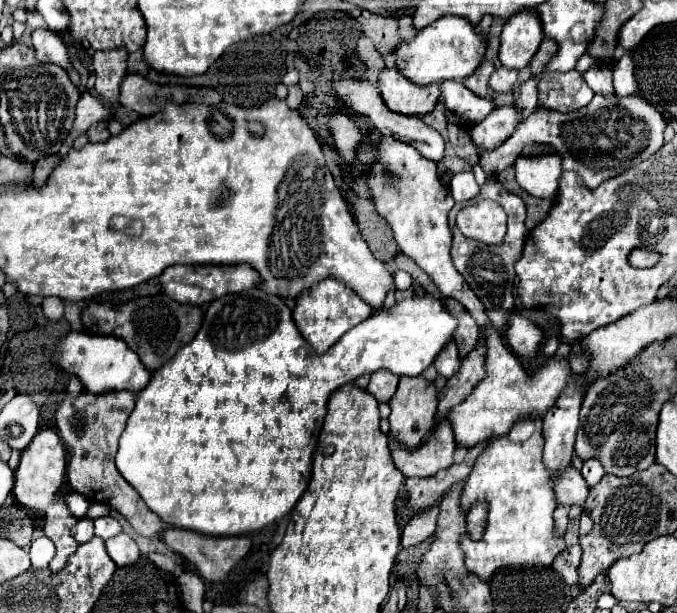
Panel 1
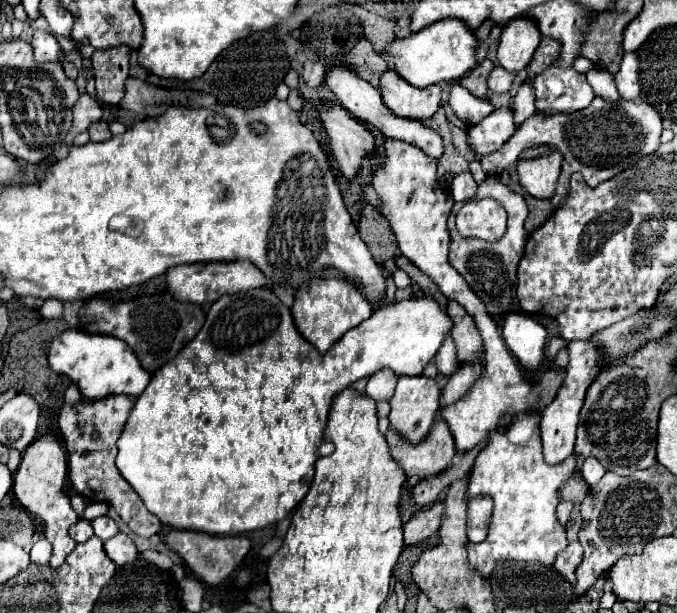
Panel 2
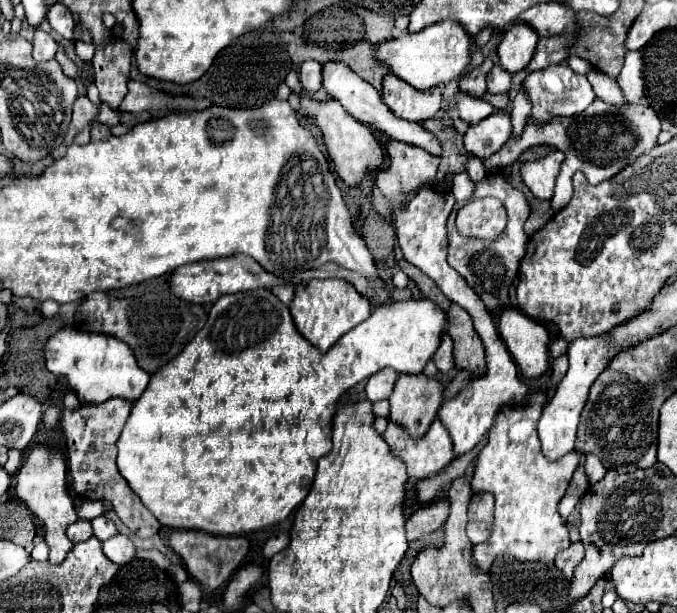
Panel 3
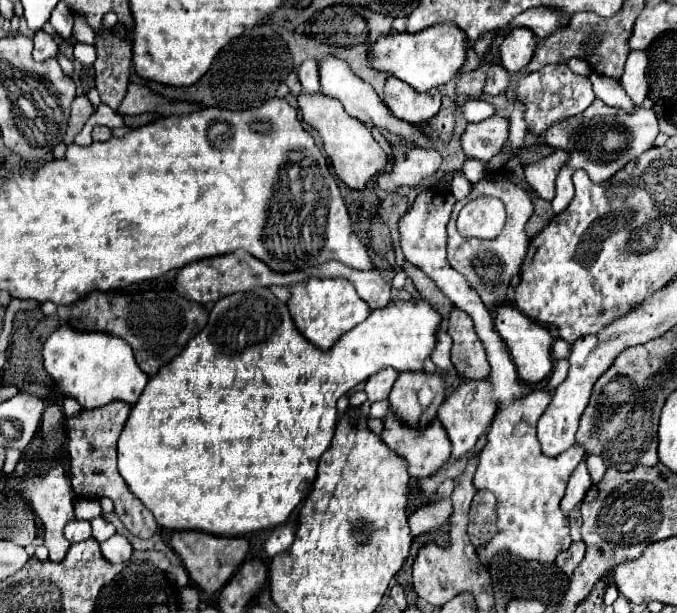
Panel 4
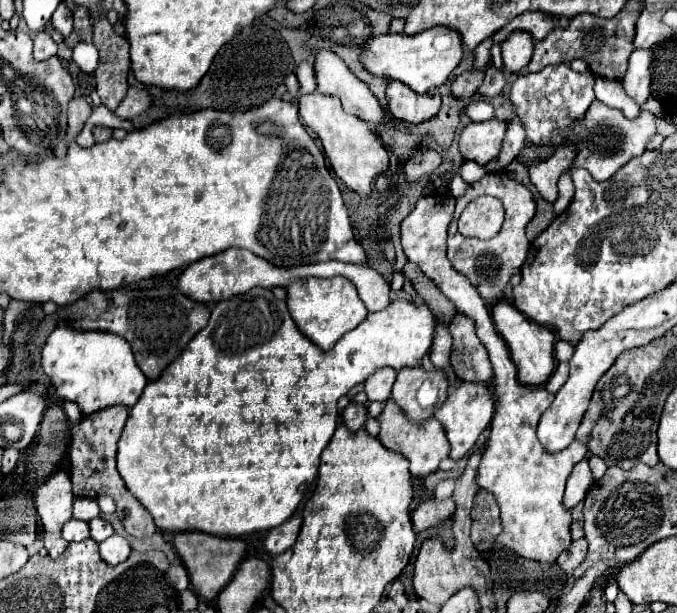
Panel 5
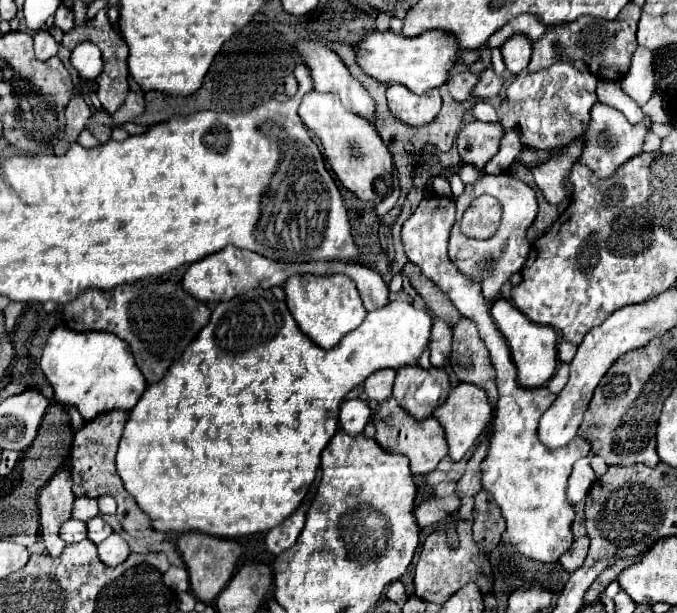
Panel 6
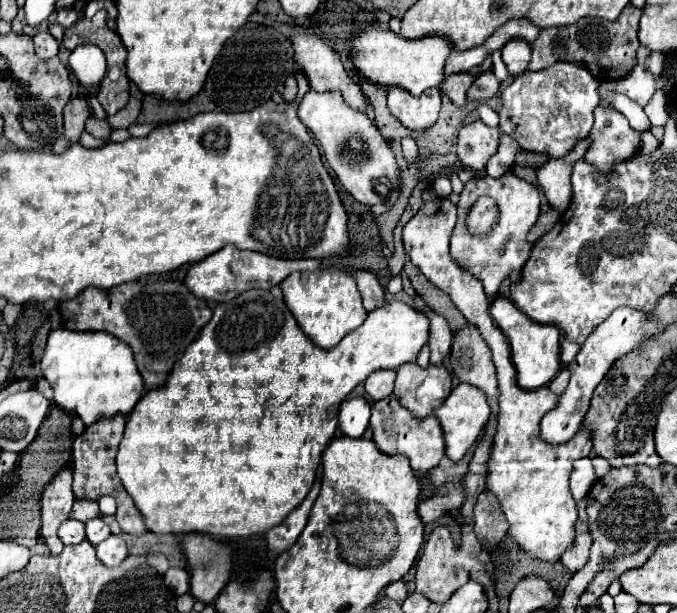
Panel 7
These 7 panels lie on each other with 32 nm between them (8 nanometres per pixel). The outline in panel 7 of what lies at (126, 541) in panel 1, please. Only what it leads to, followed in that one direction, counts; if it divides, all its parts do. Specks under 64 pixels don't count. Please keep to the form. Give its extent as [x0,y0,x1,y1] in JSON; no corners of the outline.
[96,534,128,566]

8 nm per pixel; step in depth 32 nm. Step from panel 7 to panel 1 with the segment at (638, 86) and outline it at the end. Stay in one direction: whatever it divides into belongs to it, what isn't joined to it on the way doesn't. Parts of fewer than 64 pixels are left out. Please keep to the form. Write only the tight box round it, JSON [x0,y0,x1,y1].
[614,54,636,96]

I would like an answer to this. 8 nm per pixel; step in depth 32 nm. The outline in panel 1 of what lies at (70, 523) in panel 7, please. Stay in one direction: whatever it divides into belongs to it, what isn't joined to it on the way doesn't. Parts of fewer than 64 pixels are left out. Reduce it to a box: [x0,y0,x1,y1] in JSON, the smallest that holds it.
[72,518,94,544]

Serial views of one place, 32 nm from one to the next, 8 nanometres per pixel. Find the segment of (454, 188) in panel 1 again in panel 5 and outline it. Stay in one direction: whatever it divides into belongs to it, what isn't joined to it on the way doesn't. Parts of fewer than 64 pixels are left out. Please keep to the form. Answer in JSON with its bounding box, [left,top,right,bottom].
[450,174,468,198]

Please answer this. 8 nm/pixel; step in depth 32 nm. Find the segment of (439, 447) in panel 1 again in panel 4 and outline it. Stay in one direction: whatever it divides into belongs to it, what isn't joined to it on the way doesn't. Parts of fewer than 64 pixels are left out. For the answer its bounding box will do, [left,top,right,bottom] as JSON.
[380,410,450,478]

